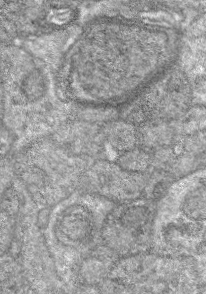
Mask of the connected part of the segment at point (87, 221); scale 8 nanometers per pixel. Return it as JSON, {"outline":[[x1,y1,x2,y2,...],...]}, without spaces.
{"outline":[[79,205,65,209,55,224,58,241,66,246,77,247,89,242,94,236,95,223,89,211]]}

